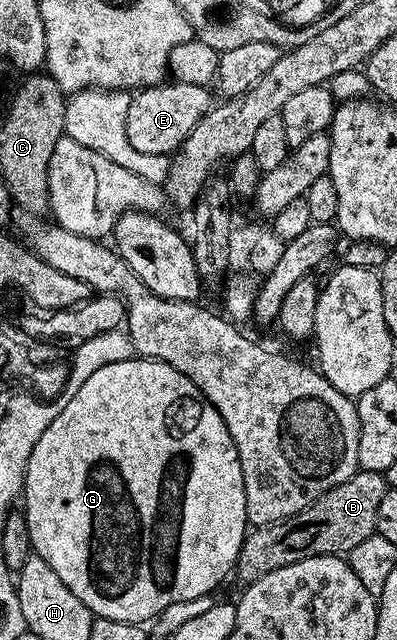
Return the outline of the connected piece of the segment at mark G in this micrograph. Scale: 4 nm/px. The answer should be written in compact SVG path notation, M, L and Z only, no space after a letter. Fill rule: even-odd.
M146 359L109 363L85 379L77 395L69 399L65 411L61 411L61 415L57 415L57 419L45 427L45 435L37 439L37 447L33 447L33 455L29 455L21 501L27 504L25 516L34 556L45 559L45 563L57 571L61 583L65 583L65 587L69 587L69 591L73 591L73 595L77 595L77 599L81 599L81 603L85 603L85 607L89 607L95 617L118 621L147 623L165 611L169 603L181 603L185 599L214 594L214 589L227 576L232 576L241 543L249 532L241 463L237 447L221 415L203 398L202 391L192 381L185 379L185 375L181 375L181 371L160 361Z

